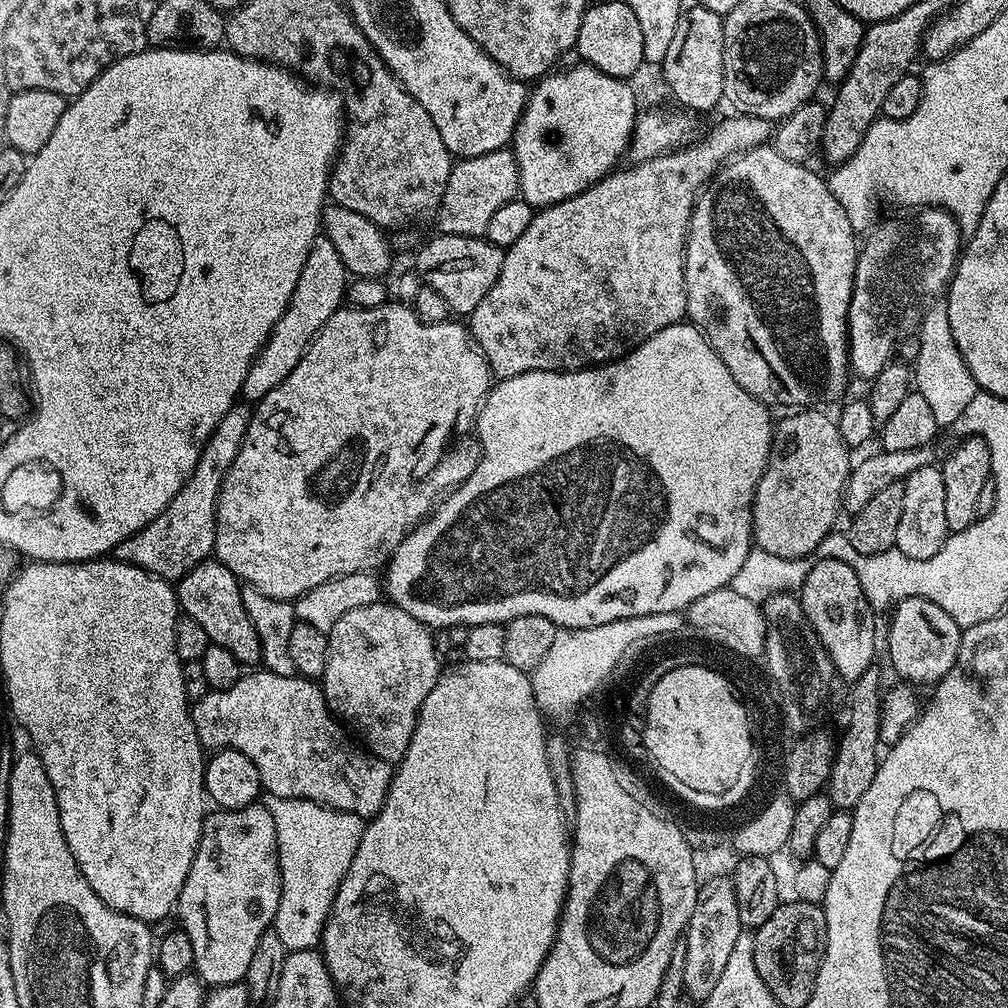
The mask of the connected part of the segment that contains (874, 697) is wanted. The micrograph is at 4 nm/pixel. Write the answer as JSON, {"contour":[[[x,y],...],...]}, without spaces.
{"contour":[[[871,666],[851,685],[852,709],[848,712],[848,725],[844,728],[844,734],[838,738],[835,760],[832,761],[832,768],[829,769],[829,780],[826,785],[826,795],[832,799],[833,809],[836,810],[855,809],[862,794],[866,794],[866,786],[874,782],[878,763],[876,748],[881,747],[880,705],[882,703],[881,693],[879,691],[876,693],[876,687],[880,684],[876,670]]]}

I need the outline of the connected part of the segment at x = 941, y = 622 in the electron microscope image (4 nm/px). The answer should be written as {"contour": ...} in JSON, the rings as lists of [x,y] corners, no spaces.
{"contour":[[[906,598],[899,601],[892,614],[892,625],[888,628],[888,660],[892,663],[893,670],[900,675],[899,679],[912,686],[939,684],[941,678],[957,664],[962,631],[959,622],[950,618],[950,614],[946,614],[946,610],[942,610],[942,606],[934,606],[934,602],[930,602],[926,598]]]}

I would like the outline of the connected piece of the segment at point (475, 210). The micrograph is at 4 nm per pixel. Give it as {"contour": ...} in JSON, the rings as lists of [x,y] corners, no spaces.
{"contour":[[[507,147],[494,150],[490,154],[460,158],[452,165],[450,182],[446,182],[446,190],[435,209],[436,224],[446,236],[478,236],[483,237],[486,226],[490,226],[490,217],[506,202],[517,199],[520,191],[520,171],[516,165],[516,156]]]}

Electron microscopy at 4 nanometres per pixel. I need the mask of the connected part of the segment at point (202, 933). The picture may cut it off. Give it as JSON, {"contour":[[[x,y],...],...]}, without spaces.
{"contour":[[[257,802],[246,808],[225,808],[212,810],[205,815],[204,825],[200,831],[200,844],[194,854],[194,862],[190,866],[190,874],[186,874],[186,882],[180,891],[178,901],[178,916],[180,912],[179,927],[190,938],[190,946],[194,946],[194,972],[205,985],[239,984],[245,979],[250,965],[250,958],[254,955],[254,948],[263,932],[273,927],[278,902],[280,901],[280,855],[278,854],[278,842],[274,830],[274,818],[270,818],[270,810],[263,803]]]}

